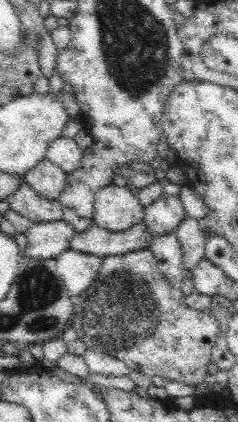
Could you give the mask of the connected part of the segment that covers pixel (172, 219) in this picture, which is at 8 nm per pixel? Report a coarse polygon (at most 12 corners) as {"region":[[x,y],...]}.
{"region":[[164,193],[144,208],[142,223],[159,235],[185,216],[180,198]]}

